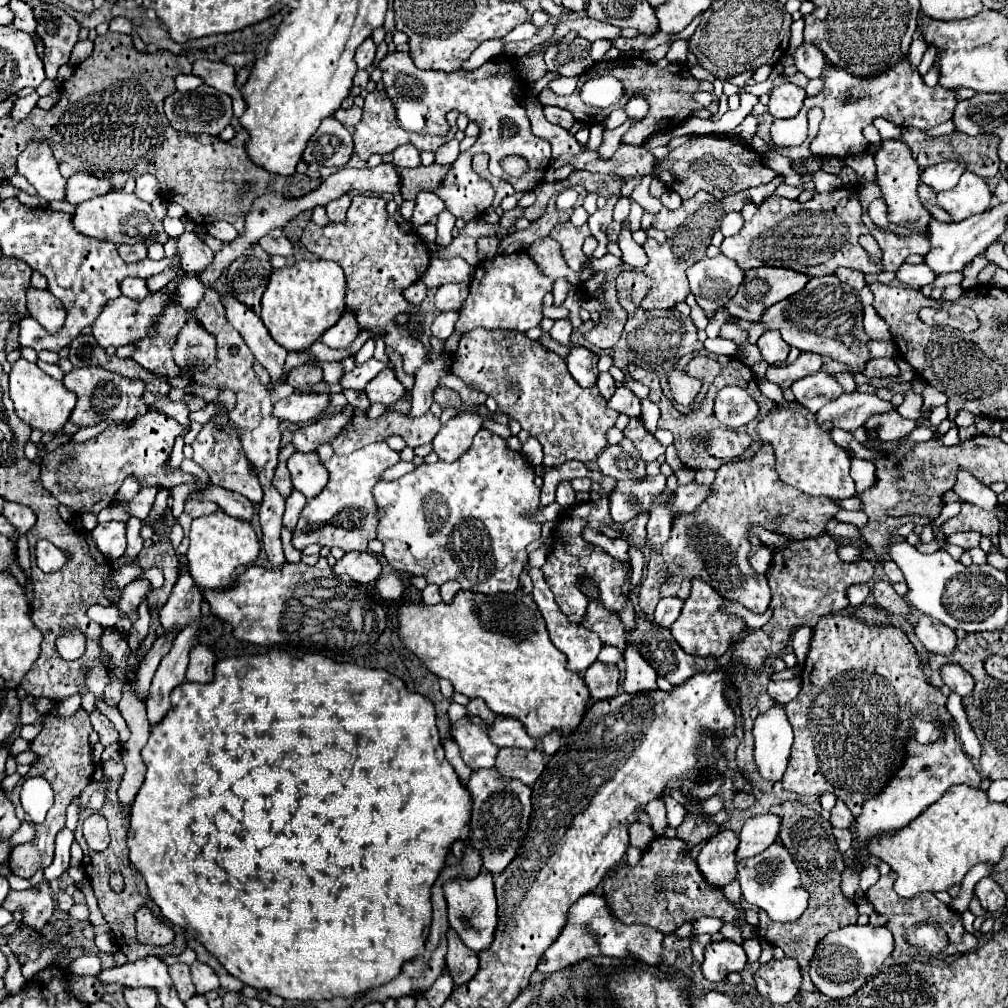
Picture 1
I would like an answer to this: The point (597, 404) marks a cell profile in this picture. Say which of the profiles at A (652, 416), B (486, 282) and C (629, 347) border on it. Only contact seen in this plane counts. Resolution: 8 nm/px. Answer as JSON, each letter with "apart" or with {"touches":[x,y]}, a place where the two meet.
{"A":"apart","B":{"touches":[493,329]},"C":"apart"}

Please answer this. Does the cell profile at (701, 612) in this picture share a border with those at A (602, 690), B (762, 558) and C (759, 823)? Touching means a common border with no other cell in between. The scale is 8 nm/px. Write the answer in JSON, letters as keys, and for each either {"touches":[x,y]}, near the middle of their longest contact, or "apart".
{"A":"apart","B":"apart","C":"apart"}

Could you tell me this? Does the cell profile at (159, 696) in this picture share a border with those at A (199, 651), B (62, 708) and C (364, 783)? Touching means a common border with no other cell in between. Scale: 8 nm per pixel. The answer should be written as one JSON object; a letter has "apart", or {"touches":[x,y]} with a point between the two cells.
{"A":{"touches":[188,660]},"B":"apart","C":{"touches":[170,705]}}

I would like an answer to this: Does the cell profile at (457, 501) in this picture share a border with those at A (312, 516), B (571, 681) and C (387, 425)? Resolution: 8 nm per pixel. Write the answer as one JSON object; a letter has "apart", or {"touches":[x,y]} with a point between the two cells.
{"A":{"touches":[373,495]},"B":{"touches":[488,594]},"C":"apart"}

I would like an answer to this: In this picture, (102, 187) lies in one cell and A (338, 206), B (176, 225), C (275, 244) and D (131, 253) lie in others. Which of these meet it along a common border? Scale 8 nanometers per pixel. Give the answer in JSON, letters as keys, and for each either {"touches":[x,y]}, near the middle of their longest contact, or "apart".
{"A":"apart","B":"apart","C":"apart","D":"apart"}

